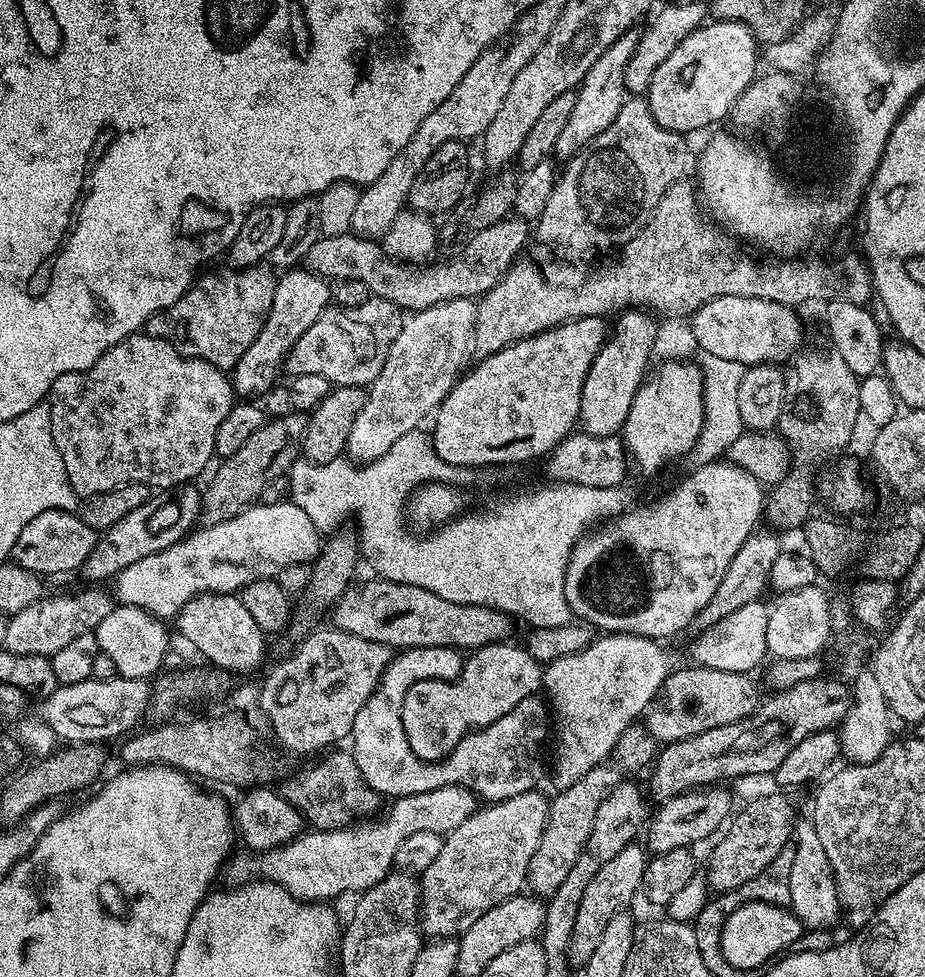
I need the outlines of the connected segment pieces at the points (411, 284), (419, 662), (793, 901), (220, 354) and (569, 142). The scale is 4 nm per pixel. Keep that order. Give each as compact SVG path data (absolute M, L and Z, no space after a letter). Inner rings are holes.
M512 214L494 222L494 226L473 232L449 260L440 260L437 264L428 262L423 266L392 259L385 252L383 243L366 236L321 235L320 240L310 246L310 254L306 254L303 263L308 271L316 272L329 282L362 282L362 286L366 286L373 297L389 300L401 310L414 313L447 300L479 298L489 292L508 273L508 269L521 259L523 252L520 251L528 244L528 232L530 236L529 221Z
M426 646L425 648L406 648L397 651L386 670L380 675L378 686L374 694L358 710L358 718L354 718L354 726L350 733L350 751L358 762L358 770L362 778L380 793L384 798L395 798L398 796L409 796L410 794L422 794L426 790L438 790L438 786L454 786L461 784L476 793L477 797L488 802L499 802L506 798L514 798L514 794L526 794L537 787L540 775L546 772L546 745L550 740L550 708L539 695L533 694L522 698L510 714L502 714L498 722L494 722L485 728L477 728L469 731L468 735L454 746L452 753L444 760L423 760L410 750L410 742L406 742L406 734L402 730L402 718L400 717L400 707L406 698L406 690L419 680L454 680L464 669L465 657L455 648L446 646Z
M799 819L793 825L792 847L795 852L793 865L790 866L790 910L800 919L805 929L828 928L836 919L841 919L840 899L829 858L822 850L822 842L819 841L811 819Z
M228 266L225 269L225 272L205 271L199 278L193 279L186 294L182 294L182 298L178 298L178 302L174 302L174 306L170 306L165 312L152 315L144 323L143 331L147 335L158 337L159 340L168 340L170 346L174 346L174 350L178 350L183 356L196 356L199 360L210 362L216 368L235 368L238 358L242 358L242 354L250 350L250 342L258 338L258 330L262 330L270 314L270 302L274 302L277 277L268 266L237 269Z
M639 31L624 32L616 39L614 46L610 46L610 50L605 50L602 58L598 58L598 62L594 62L594 66L590 66L590 70L586 70L582 82L575 89L574 111L570 113L570 118L566 121L566 126L562 129L562 134L556 143L555 155L561 156L561 161L571 160L593 138L602 134L602 130L606 130L606 126L610 126L610 122L614 122L614 118L618 118L618 110L622 110L626 99L624 86L626 62L630 62L630 54L635 50L639 40Z

